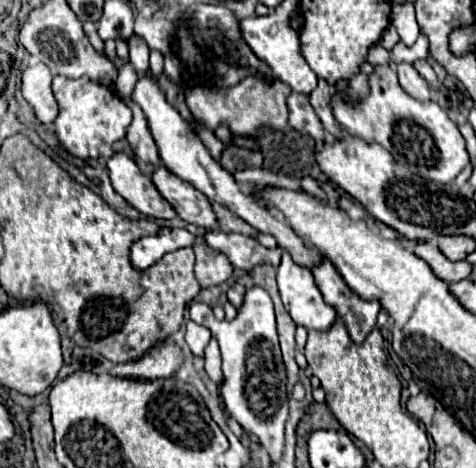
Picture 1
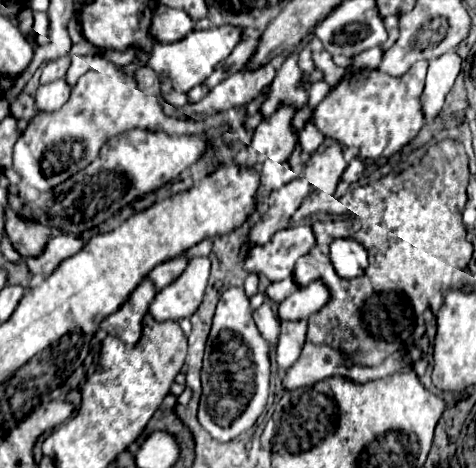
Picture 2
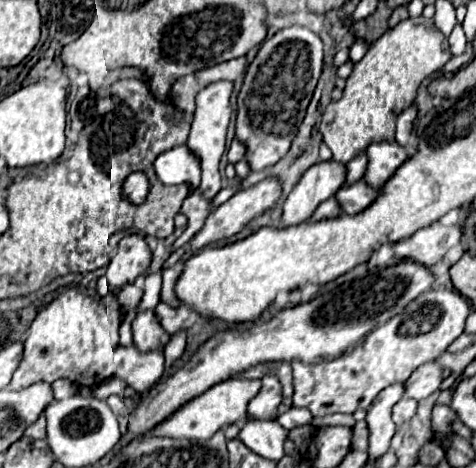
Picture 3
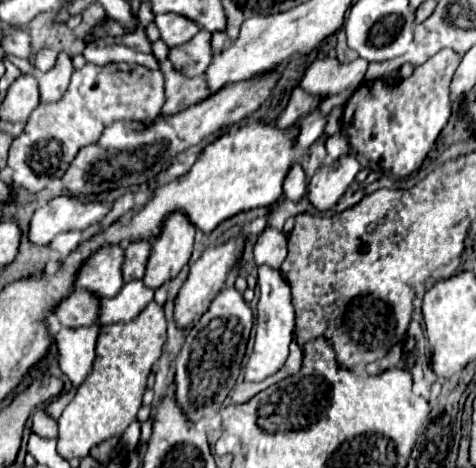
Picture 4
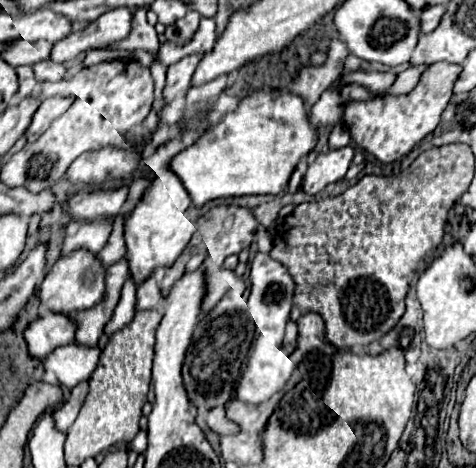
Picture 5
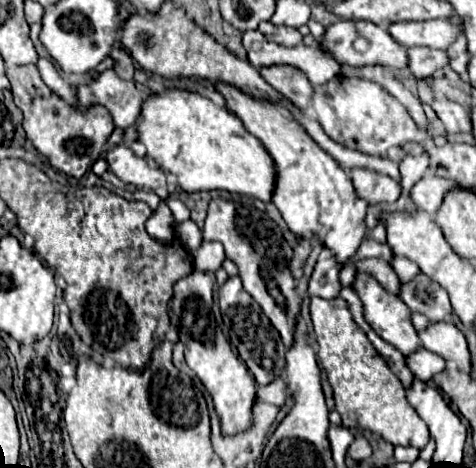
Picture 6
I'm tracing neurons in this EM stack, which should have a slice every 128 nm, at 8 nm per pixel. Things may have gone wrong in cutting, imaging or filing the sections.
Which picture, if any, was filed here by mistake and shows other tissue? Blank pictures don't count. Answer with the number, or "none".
none

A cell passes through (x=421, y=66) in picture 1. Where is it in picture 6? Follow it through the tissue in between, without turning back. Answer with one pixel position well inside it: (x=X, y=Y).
(x=356, y=43)

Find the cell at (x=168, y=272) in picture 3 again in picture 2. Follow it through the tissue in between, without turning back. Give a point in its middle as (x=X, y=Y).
(x=274, y=142)

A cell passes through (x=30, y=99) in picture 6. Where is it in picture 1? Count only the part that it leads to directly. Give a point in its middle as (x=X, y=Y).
(x=88, y=115)

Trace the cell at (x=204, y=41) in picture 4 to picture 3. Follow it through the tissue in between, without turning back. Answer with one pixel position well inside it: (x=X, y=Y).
(x=264, y=405)

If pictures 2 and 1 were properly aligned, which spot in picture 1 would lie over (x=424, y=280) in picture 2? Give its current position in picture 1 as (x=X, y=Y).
(x=70, y=287)

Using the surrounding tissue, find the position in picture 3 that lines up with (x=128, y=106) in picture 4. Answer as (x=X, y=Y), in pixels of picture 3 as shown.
(x=326, y=367)

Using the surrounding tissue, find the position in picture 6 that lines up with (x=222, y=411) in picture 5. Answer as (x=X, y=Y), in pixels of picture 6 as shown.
(x=255, y=403)

